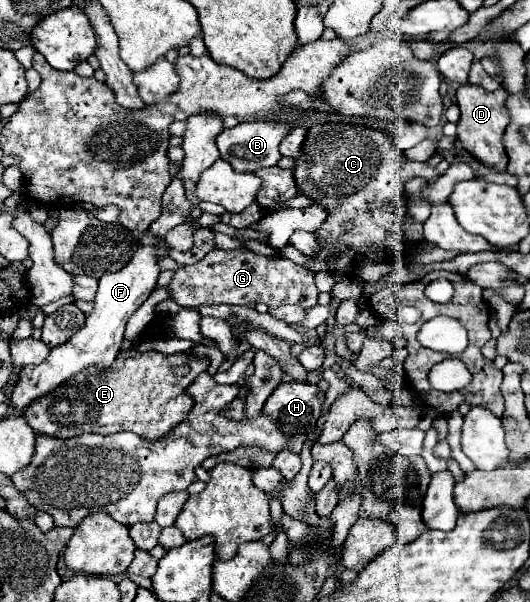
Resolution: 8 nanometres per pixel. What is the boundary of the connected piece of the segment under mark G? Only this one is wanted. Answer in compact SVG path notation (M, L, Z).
M213 248L203 260L193 266L183 266L175 272L173 282L169 284L171 296L179 306L215 306L245 305L253 306L263 302L267 306L295 304L301 308L313 308L317 304L317 288L313 280L313 272L293 264L291 260L265 258L253 254L251 250L221 250Z

